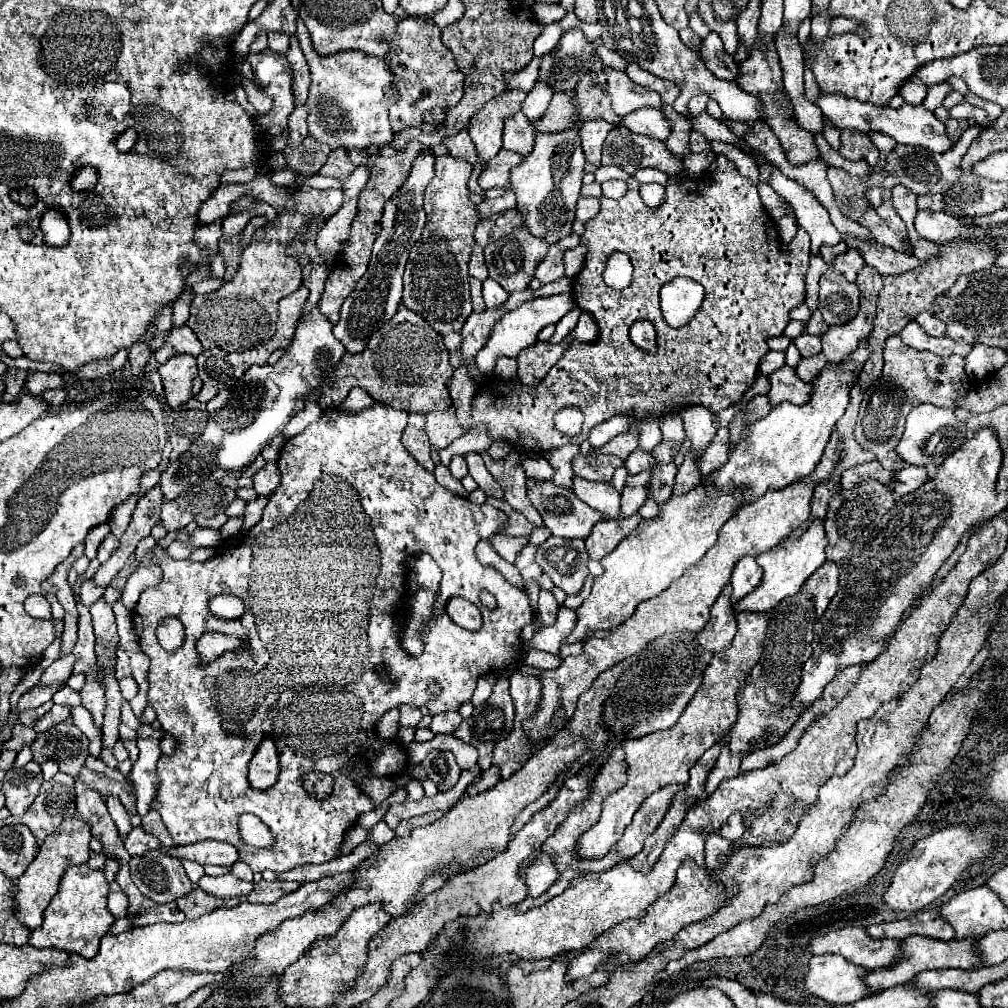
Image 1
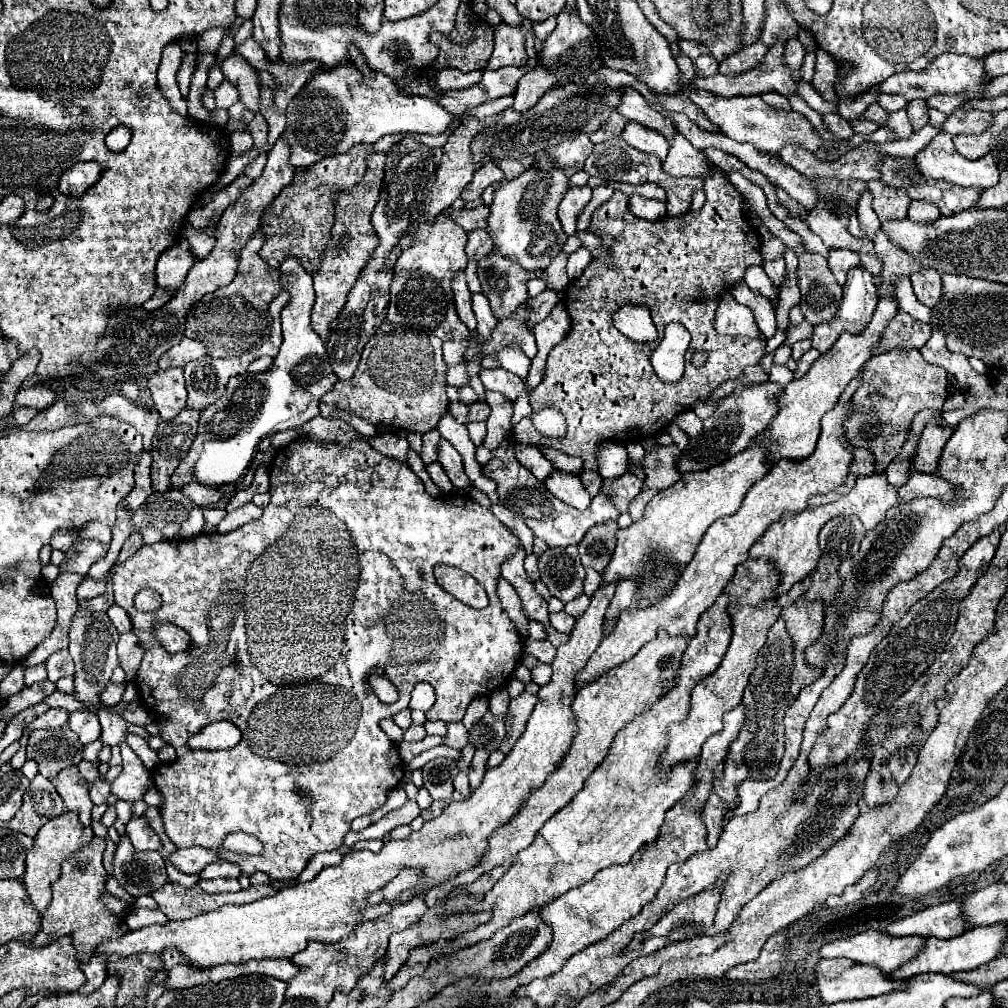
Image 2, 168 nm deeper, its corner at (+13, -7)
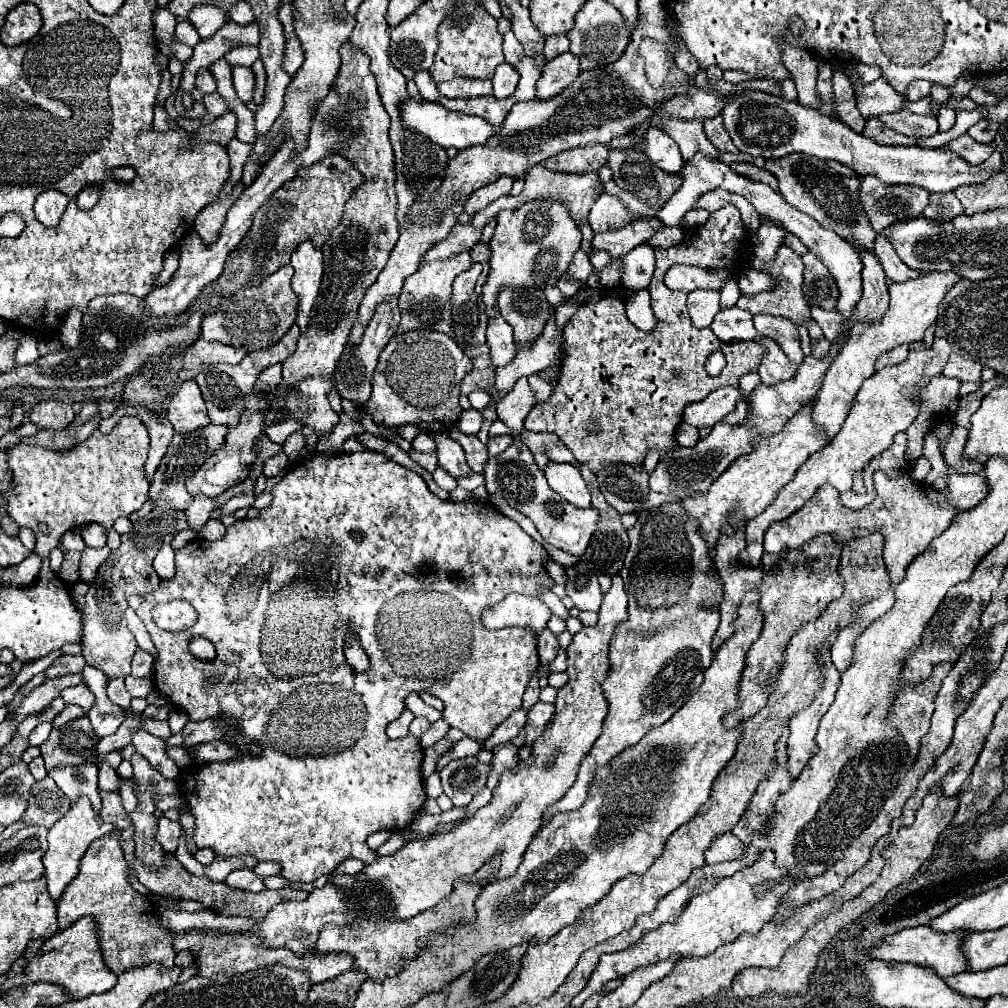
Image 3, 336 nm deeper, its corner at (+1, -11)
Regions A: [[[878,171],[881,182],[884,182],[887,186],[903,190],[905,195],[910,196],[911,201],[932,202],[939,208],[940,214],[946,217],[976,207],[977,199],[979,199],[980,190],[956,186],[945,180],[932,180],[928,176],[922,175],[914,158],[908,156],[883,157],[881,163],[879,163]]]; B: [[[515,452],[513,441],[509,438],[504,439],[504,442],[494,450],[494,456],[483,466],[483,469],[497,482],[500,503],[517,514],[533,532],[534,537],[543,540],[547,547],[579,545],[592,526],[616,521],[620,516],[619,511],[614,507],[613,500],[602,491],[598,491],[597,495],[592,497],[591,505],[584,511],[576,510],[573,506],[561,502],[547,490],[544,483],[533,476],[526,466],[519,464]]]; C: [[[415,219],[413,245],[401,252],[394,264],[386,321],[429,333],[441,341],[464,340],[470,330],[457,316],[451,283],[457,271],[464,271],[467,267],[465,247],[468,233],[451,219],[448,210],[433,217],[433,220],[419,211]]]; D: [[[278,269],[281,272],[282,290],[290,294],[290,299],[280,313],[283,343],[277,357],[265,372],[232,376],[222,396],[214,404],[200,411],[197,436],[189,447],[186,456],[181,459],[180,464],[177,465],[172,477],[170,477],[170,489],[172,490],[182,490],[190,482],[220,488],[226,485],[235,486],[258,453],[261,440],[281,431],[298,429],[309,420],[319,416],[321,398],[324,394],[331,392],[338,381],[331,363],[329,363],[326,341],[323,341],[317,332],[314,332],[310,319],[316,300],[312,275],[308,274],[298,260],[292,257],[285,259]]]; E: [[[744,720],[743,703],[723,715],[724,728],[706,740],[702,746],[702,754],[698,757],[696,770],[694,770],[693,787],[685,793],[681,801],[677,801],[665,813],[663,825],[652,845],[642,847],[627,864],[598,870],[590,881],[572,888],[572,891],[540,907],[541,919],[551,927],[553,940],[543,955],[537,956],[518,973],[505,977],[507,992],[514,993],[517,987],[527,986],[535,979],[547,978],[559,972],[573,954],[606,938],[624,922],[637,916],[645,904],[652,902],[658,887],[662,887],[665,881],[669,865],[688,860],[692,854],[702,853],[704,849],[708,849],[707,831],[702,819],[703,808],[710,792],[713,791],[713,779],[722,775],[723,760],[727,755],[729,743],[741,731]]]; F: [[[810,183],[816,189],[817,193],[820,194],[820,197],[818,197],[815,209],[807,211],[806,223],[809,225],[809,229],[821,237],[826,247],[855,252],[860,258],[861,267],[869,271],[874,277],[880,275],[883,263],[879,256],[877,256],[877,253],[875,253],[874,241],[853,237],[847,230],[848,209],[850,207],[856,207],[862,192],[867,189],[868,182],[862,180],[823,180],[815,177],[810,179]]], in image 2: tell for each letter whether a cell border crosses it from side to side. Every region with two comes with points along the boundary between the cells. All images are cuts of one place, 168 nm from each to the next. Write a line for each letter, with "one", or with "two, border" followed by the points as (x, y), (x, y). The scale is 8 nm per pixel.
A: one
B: one
C: one
D: one
E: one
F: one

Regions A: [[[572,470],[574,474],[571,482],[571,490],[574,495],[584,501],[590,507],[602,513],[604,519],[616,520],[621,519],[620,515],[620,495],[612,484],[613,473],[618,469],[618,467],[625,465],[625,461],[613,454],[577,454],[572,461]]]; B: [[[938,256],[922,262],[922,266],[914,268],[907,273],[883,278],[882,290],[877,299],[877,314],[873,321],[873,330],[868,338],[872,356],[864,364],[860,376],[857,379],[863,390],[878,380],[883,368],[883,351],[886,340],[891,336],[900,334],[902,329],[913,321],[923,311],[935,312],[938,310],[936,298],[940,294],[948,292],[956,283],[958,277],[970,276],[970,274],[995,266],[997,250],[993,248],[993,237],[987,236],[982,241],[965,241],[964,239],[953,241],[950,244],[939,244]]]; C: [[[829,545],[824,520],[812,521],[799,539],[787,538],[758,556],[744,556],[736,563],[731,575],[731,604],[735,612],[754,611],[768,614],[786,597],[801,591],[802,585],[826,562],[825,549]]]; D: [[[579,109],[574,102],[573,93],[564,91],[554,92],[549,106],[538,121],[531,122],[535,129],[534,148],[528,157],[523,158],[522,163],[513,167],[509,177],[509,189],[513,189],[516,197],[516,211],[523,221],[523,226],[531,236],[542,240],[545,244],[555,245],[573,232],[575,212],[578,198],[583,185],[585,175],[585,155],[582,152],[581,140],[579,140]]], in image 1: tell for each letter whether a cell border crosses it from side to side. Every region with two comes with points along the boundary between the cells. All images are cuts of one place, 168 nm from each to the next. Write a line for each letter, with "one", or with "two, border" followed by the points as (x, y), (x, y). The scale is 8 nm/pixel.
A: two, border (575, 474), (590, 480), (606, 480), (609, 482)
B: one
C: two, border (755, 556), (755, 562), (762, 569), (762, 578), (759, 585), (748, 592), (734, 607)
D: two, border (578, 125), (560, 132), (535, 132)

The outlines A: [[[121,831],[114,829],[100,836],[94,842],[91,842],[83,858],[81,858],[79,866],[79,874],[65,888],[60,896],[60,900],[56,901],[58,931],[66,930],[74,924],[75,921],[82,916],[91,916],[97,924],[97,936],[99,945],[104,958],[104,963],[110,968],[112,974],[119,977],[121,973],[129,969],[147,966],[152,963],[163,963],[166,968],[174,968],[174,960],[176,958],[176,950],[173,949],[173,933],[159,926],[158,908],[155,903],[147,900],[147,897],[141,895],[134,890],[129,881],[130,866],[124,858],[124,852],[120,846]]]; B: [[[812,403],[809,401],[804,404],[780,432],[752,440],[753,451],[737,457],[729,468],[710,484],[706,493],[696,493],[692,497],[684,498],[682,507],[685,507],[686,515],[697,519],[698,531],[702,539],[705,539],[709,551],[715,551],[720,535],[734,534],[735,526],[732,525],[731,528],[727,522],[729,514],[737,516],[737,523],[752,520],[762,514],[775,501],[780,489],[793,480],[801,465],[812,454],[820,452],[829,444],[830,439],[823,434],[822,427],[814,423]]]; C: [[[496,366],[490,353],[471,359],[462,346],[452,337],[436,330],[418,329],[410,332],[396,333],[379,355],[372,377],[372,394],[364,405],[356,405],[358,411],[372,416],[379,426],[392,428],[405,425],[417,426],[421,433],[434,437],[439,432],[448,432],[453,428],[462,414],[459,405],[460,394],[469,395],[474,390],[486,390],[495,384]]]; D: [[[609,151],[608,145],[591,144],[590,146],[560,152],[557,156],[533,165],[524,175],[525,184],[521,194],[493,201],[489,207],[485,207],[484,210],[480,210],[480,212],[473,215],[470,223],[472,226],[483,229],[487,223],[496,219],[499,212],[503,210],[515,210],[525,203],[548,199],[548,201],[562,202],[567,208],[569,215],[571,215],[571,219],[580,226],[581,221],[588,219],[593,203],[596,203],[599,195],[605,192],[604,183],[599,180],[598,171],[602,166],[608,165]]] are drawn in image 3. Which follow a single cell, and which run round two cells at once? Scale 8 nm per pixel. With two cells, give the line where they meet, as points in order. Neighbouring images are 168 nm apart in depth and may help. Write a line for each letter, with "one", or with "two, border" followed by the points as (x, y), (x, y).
A: one
B: one
C: two, border (472, 359), (469, 372), (459, 386), (461, 393)
D: two, border (541, 164), (549, 169), (565, 172), (597, 171)

